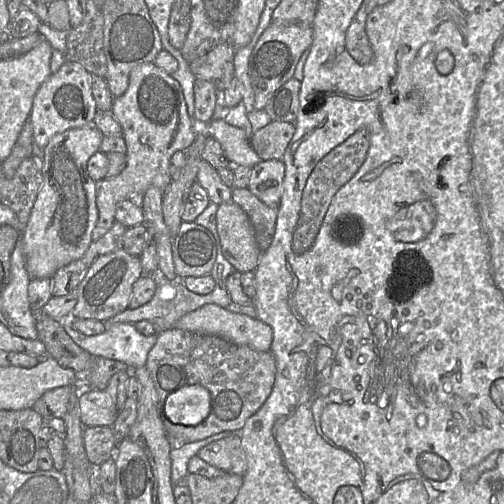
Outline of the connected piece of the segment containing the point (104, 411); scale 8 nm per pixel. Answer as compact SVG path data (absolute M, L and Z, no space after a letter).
M84 388L79 392L78 404L84 427L112 426L119 412L105 390Z

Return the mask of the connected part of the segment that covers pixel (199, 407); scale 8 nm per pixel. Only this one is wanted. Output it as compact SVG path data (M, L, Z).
M199 384L182 386L168 395L165 401L165 413L173 424L198 425L210 410L210 393Z

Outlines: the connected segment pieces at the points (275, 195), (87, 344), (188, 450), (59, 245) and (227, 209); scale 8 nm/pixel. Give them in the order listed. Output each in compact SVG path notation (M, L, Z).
M262 160L251 168L247 188L264 204L278 208L285 176L282 160Z
M71 317L62 321L65 332L78 346L92 355L124 362L130 370L146 365L148 353L157 341L155 334L141 334L135 323L107 323L103 333L86 336L72 327Z
M223 431L199 441L183 445L174 445L170 452L171 482L173 487L176 486L181 479L187 477L189 474L188 462L193 456L197 455L202 447L228 436L230 436L230 431Z
M86 125L79 128L71 128L64 132L55 134L53 137L50 138L49 142L42 149L42 159L43 159L43 167L41 170L41 175L43 178L42 185L37 193L35 202L31 209L29 219L26 225L23 227L20 236L22 253L24 255L25 260L25 269L31 279L52 278L58 269L81 258L89 248L90 244L92 243L92 232L98 220L98 209L96 205L97 182L92 180L88 175L87 163L93 154L95 154L97 151L100 151L102 137L103 135L100 133L100 131L96 128L95 125Z
M233 201L221 203L216 228L225 259L240 273L255 271L261 254L249 217Z

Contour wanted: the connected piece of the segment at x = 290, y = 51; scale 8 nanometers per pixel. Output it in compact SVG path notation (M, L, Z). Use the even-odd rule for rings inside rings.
M270 24L257 41L249 59L249 76L254 91L253 109L264 110L273 94L293 77L298 60L313 42L312 24Z

